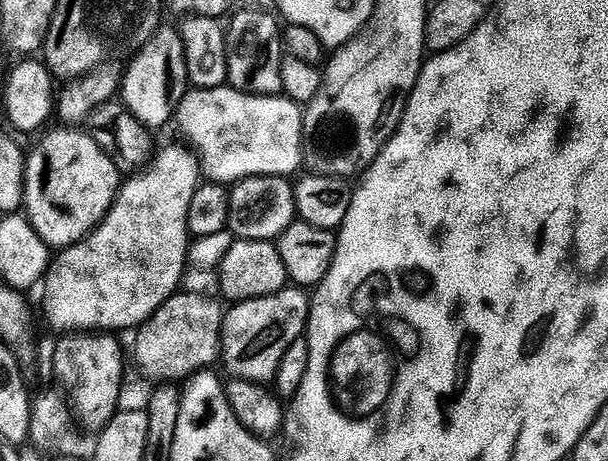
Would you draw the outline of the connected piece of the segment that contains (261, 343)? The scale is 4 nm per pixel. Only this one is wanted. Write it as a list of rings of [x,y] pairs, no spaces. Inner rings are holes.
[[[298,286],[282,288],[277,294],[265,298],[240,300],[226,309],[223,318],[222,363],[227,363],[232,377],[240,380],[251,380],[254,384],[267,384],[274,381],[277,370],[281,366],[281,358],[285,358],[285,350],[293,346],[307,331],[307,315],[311,313],[311,302],[308,293]]]

